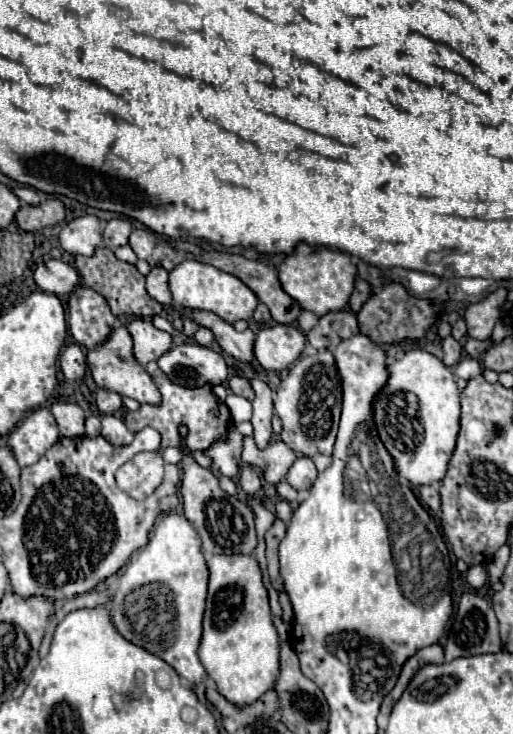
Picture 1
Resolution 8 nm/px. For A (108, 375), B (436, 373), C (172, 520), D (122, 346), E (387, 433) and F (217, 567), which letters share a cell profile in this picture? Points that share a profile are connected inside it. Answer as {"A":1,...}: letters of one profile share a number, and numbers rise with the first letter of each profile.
{"A":1,"B":2,"C":3,"D":1,"E":2,"F":4}

